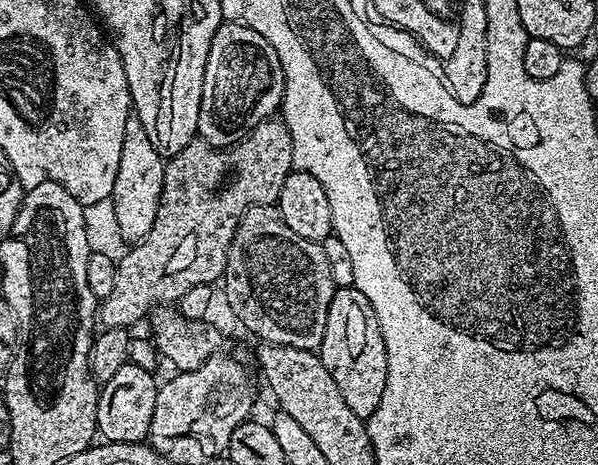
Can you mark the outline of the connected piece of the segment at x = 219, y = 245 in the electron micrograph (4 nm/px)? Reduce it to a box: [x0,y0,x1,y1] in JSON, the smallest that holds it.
[98,119,292,329]

